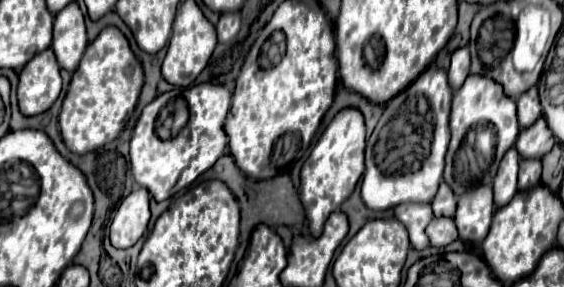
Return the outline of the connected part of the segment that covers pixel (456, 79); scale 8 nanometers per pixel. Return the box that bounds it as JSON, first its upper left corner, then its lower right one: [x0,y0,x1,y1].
[448,50,470,90]

